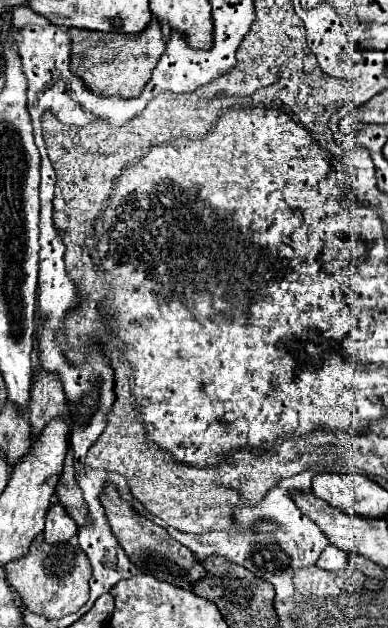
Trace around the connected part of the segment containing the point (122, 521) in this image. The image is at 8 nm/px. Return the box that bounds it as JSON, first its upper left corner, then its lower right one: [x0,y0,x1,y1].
[103,486,207,590]

